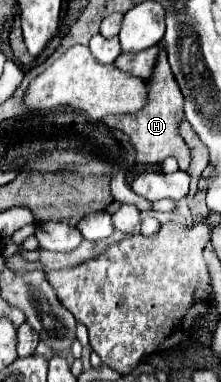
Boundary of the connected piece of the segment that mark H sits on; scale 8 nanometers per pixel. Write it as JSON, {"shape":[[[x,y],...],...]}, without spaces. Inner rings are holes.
{"shape":[[[160,52],[156,68],[154,68],[154,76],[146,84],[148,84],[148,104],[140,112],[126,114],[126,116],[106,116],[106,118],[102,118],[102,122],[108,128],[122,130],[130,138],[130,144],[136,150],[138,164],[154,164],[154,162],[158,164],[164,158],[174,156],[180,164],[180,170],[186,171],[188,164],[190,164],[190,150],[178,132],[178,122],[184,118],[184,112],[182,112],[184,98],[182,98],[182,92],[174,80],[174,74],[168,66],[164,52]]]}

